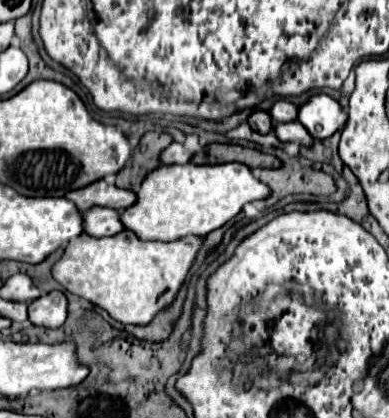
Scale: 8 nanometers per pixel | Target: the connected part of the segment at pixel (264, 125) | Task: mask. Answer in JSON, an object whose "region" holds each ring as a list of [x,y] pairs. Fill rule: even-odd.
{"region":[[[255,111],[255,113],[251,113],[249,125],[251,125],[253,131],[259,131],[259,133],[271,133],[271,131],[273,131],[273,119],[271,119],[271,115],[265,113],[265,111]]]}

